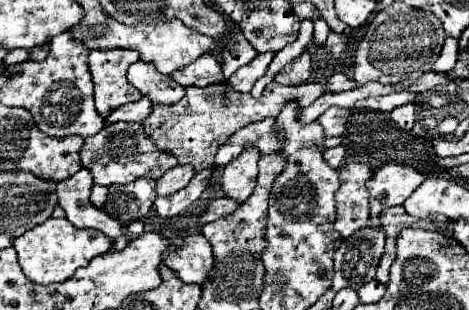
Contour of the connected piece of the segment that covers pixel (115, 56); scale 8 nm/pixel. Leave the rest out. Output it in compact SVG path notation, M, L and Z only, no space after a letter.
M128 49L90 51L88 65L94 81L96 109L102 117L108 117L124 103L142 99L142 93L126 81L126 69L138 59L138 53Z

